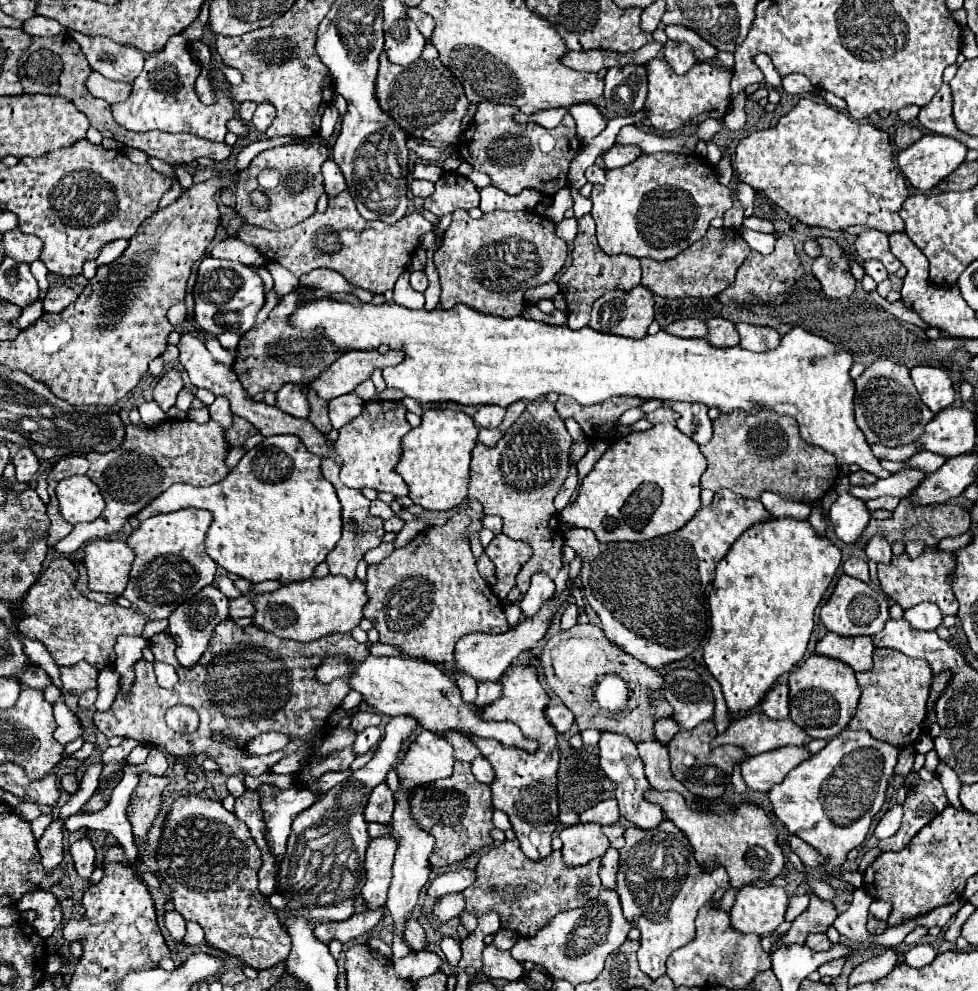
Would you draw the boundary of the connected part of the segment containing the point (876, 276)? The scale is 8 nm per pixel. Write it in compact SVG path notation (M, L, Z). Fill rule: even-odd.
M870 259L870 261L864 261L864 271L876 281L876 283L882 283L886 277L888 277L888 273L886 273L886 269L884 269L884 265L880 263L880 261L876 261L876 259Z

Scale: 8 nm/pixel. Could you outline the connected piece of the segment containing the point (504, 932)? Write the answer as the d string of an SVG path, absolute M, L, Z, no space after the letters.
M500 929L498 933L496 933L496 937L494 937L494 945L498 947L498 949L512 949L514 947L514 943L516 943L516 933L514 931L508 931L508 929Z

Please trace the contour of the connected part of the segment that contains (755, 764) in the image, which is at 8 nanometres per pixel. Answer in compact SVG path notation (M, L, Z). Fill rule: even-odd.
M788 745L780 747L770 753L760 753L756 757L750 757L742 763L742 777L750 789L756 791L770 791L776 783L782 783L784 777L810 759L812 753L800 745Z

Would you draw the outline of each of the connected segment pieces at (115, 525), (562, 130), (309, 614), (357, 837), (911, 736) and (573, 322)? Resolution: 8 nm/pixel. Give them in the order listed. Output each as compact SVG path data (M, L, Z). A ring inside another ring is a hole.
M168 419L156 425L154 429L130 423L126 427L126 433L128 443L126 447L122 445L120 451L110 451L106 455L92 451L86 455L90 463L86 475L100 487L106 499L106 509L94 523L76 525L72 533L54 547L58 553L68 557L80 551L88 541L96 541L120 531L124 523L132 515L136 515L136 511L146 507L174 483L190 483L196 487L206 487L220 483L230 473L230 469L224 463L230 451L230 443L224 439L222 427L212 419L204 425L198 425L196 421L190 419L186 421Z
M480 103L474 113L474 125L464 133L458 155L462 161L470 163L476 171L486 173L496 187L508 195L518 195L522 189L530 187L546 197L556 195L560 189L568 187L568 167L582 143L576 137L576 125L572 115L564 115L556 129L544 129L536 123L518 125L512 115L514 107Z
M328 575L324 579L312 577L312 579L306 579L306 581L284 585L278 591L264 593L264 595L254 595L250 591L252 583L246 581L246 579L236 577L234 585L246 597L254 599L254 605L256 605L254 623L258 627L262 627L264 631L270 631L278 637L302 641L302 643L310 643L310 641L322 639L322 637L332 635L332 633L350 633L364 619L362 609L368 601L366 585L360 579L350 581L350 579L344 579L342 575L340 577Z
M392 717L374 759L360 771L354 771L346 781L326 791L312 807L304 809L294 819L288 849L278 873L278 893L288 899L286 909L292 915L306 915L308 919L318 921L344 921L354 913L354 901L360 897L360 889L364 885L364 855L370 843L364 807L370 791L384 781L386 773L396 763L402 741L414 727L414 719Z
M876 649L874 667L866 673L856 673L856 679L862 687L862 697L848 727L864 729L872 737L896 747L914 745L922 735L926 721L926 701L932 683L932 671L928 663L902 655L894 649Z
M584 215L578 219L578 235L574 239L572 249L572 265L562 273L558 285L560 291L566 297L568 303L568 327L570 329L582 329L590 321L590 305L598 299L604 291L630 291L630 287L636 287L640 283L640 261L632 259L630 255L606 255L600 251L596 243L596 231L594 231L594 219L592 215Z

